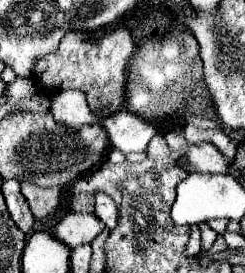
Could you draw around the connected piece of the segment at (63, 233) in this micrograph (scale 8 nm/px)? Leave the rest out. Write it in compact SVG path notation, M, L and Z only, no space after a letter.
M72 211L60 219L60 223L54 227L54 235L58 241L74 249L78 245L90 243L102 229L104 223L96 215Z

